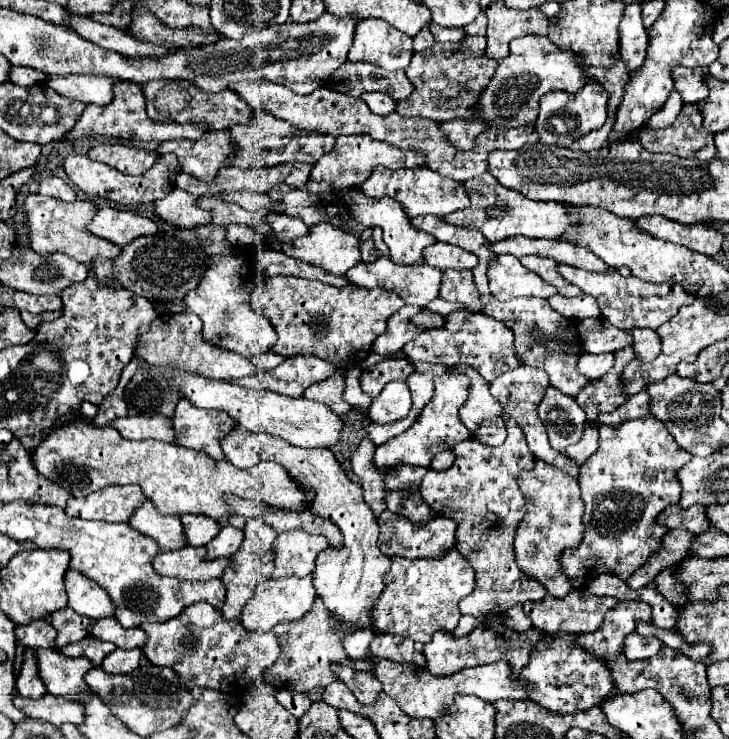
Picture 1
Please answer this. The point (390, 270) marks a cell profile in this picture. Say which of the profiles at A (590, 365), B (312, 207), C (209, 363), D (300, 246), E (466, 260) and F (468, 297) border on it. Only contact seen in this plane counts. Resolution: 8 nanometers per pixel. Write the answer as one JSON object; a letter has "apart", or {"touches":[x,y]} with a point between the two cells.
{"A":"apart","B":{"touches":[401,264]},"C":"apart","D":{"touches":[352,267]},"E":{"touches":[433,266]},"F":{"touches":[440,283]}}

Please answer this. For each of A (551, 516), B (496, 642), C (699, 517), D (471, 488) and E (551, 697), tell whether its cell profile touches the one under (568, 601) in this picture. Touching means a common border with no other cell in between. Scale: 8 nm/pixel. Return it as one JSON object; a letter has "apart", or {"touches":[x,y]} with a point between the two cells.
{"A":{"touches":[559,597]},"B":{"touches":[541,631]},"C":"apart","D":{"touches":[537,602]},"E":{"touches":[564,633]}}

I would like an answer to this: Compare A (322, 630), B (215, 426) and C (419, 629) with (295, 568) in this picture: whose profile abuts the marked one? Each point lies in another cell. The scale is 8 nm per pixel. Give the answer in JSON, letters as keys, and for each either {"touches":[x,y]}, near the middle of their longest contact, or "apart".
{"A":"apart","B":"apart","C":"apart"}

